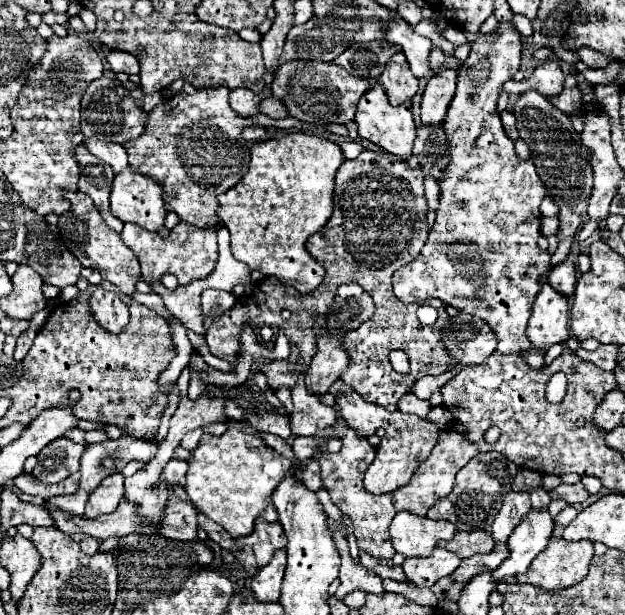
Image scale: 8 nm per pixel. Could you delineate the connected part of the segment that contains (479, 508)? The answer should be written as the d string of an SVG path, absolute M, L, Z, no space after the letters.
M479 453L473 457L465 469L457 473L453 491L439 499L427 513L429 519L445 519L455 523L459 531L473 531L473 529L489 529L497 511L501 509L501 495L509 491L513 483L513 475L517 475L515 463L505 459L501 453Z

